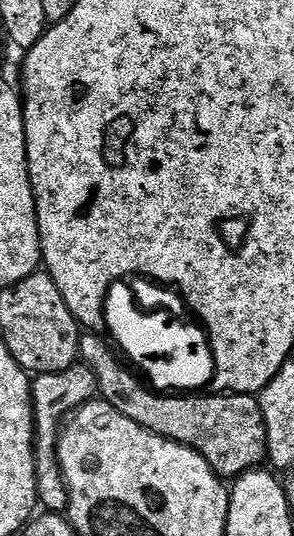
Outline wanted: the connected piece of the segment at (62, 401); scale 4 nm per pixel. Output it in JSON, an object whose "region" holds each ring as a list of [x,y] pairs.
{"region":[[[83,362],[62,372],[42,372],[31,380],[33,393],[33,453],[37,467],[37,499],[40,507],[49,514],[61,514],[69,507],[69,489],[57,462],[57,437],[63,418],[83,407],[98,395],[95,374]]]}

